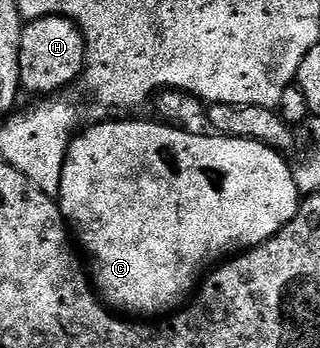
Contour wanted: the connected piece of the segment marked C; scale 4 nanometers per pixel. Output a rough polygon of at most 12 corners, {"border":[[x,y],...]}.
{"border":[[97,121],[58,201],[94,289],[175,311],[302,197],[281,151]]}

